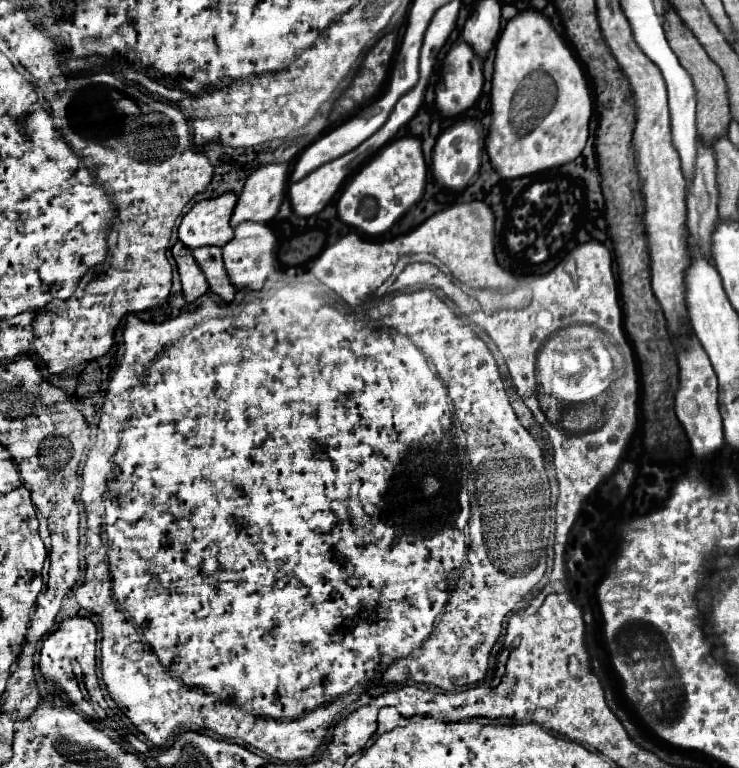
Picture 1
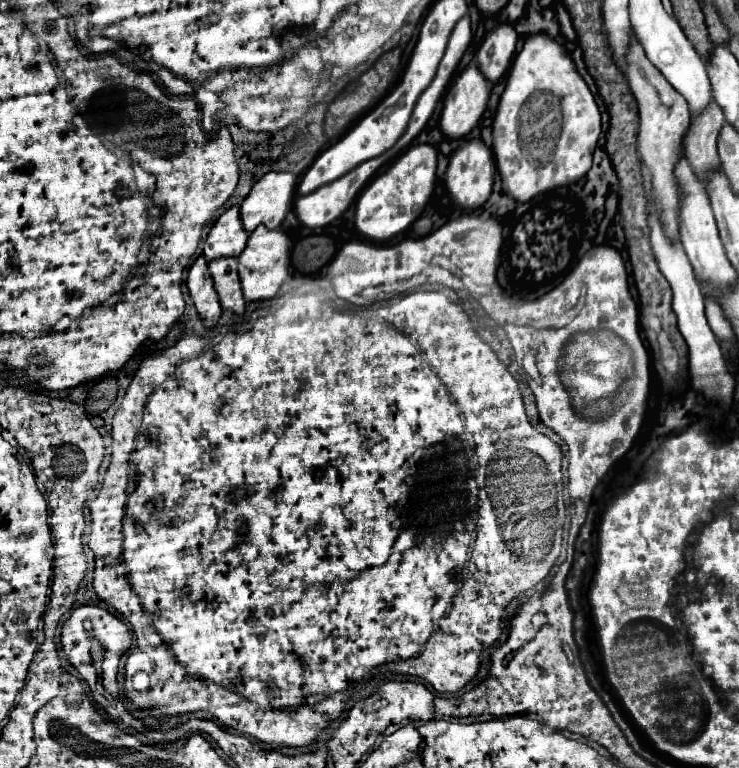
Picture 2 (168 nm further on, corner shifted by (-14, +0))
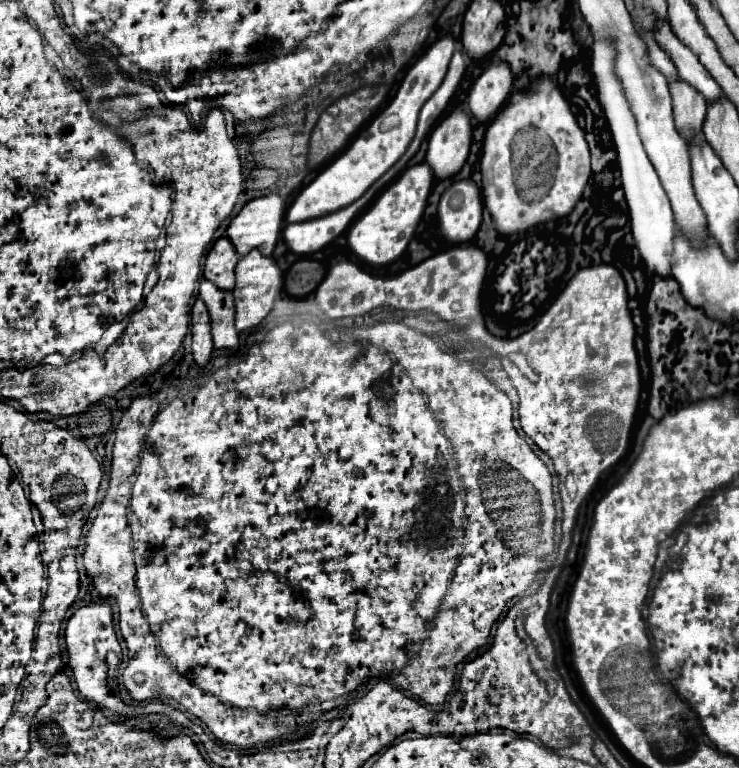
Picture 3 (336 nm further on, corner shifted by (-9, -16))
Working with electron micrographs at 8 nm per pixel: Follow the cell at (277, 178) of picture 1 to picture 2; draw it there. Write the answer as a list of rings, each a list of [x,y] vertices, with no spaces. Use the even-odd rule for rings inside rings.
[[[269,172],[239,206],[243,228],[253,232],[259,224],[277,230],[293,206],[297,176],[293,172]]]

